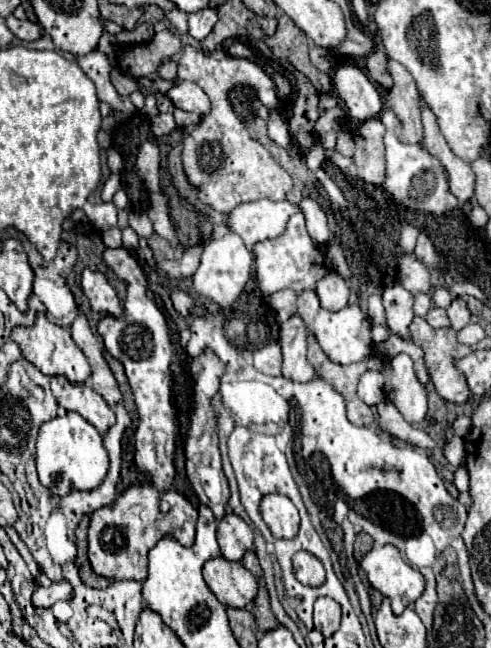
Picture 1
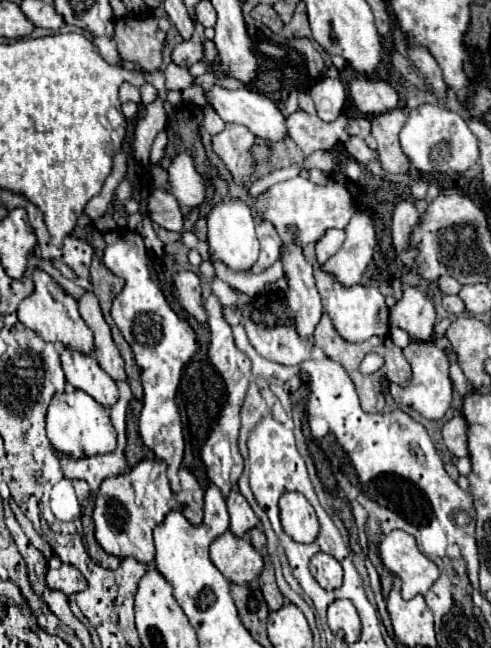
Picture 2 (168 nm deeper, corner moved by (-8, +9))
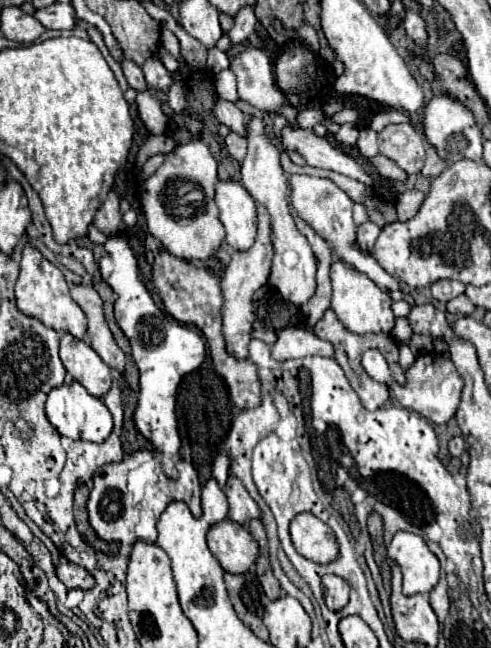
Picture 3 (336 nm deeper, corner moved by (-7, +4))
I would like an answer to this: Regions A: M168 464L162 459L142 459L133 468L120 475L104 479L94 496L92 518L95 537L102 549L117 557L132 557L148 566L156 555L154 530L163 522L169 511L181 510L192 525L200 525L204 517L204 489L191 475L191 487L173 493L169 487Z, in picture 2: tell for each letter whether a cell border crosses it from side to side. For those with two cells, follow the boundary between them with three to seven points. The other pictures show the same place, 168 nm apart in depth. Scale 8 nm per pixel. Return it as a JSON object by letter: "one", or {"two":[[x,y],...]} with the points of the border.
{"A":"one"}

